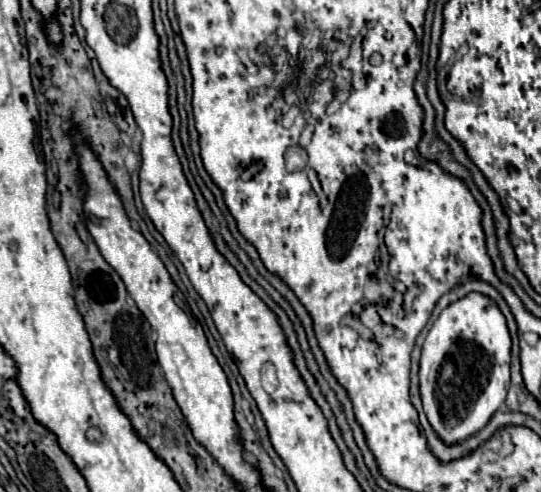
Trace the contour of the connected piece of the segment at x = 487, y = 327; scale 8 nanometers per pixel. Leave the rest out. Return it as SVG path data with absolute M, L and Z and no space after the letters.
M469 294L453 304L449 304L439 318L435 320L433 328L429 330L419 362L419 392L425 416L445 446L453 446L461 440L471 438L477 434L485 424L495 416L499 408L505 404L505 396L509 390L509 354L511 354L511 336L505 324L503 314L483 294Z

